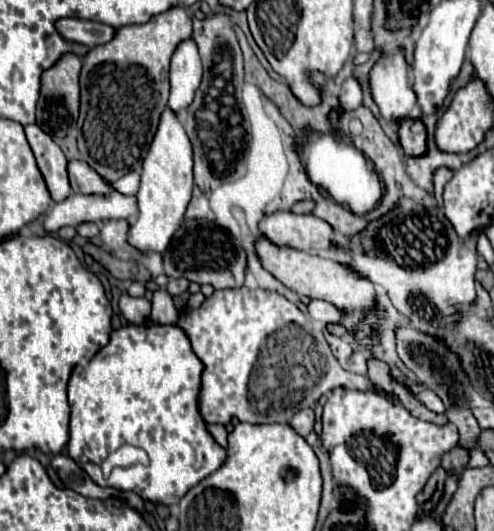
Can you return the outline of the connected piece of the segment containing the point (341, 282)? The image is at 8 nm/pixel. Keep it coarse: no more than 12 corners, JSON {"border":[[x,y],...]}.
{"border":[[256,239],[266,271],[282,285],[338,309],[366,311],[374,325],[374,283],[346,263]]}

